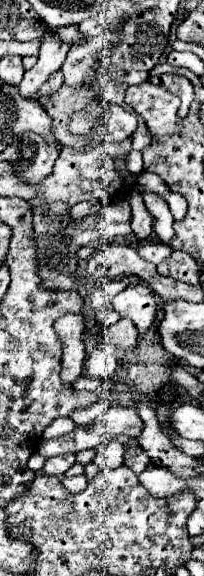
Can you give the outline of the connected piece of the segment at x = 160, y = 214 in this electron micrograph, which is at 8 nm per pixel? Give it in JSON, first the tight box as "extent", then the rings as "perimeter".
{"extent":[144,194,174,242],"perimeter":[[[144,194],[144,204],[146,204],[146,210],[152,212],[152,218],[154,218],[154,232],[156,236],[162,240],[162,242],[170,242],[172,238],[172,224],[174,224],[174,218],[166,206],[164,200],[160,200],[158,196],[154,194]]]}

